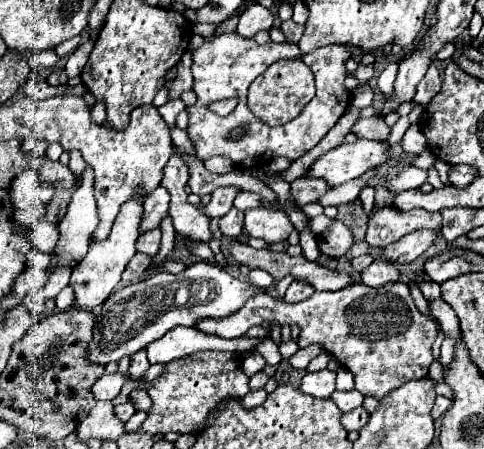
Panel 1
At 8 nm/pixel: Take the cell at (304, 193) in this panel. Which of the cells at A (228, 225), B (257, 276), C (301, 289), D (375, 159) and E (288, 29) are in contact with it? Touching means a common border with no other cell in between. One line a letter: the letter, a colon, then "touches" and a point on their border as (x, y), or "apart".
A: apart
B: apart
C: apart
D: touches (321, 178)
E: apart

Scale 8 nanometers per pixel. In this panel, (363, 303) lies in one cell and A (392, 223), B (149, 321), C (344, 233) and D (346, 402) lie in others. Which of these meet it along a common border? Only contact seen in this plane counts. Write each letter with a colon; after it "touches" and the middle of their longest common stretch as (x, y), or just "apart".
A: apart
B: touches (230, 314)
C: apart
D: touches (359, 392)

